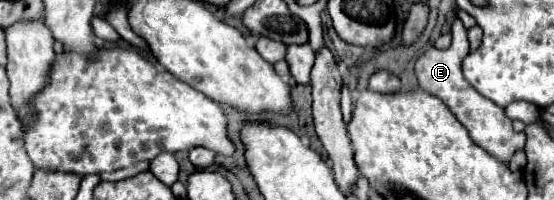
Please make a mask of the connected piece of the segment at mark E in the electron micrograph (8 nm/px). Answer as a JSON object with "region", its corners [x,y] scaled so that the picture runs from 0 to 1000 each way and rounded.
{"region":[[[825,95],[814,135],[818,165],[818,215],[810,245],[774,245],[764,285],[753,295],[749,315],[749,365],[756,395],[756,425],[774,455],[782,485],[792,485],[803,505],[803,525],[814,545],[814,565],[836,615],[836,635],[847,655],[850,695],[872,735],[875,755],[883,755],[890,785],[897,785],[901,805],[919,805],[922,775],[933,745],[948,735],[948,665],[930,665],[922,645],[922,605],[912,585],[908,545],[897,535],[894,515],[886,515],[883,495],[868,485],[836,385],[832,365],[832,305],[839,295],[839,275],[847,265],[847,195],[843,195],[843,145],[836,135],[836,115]]]}

